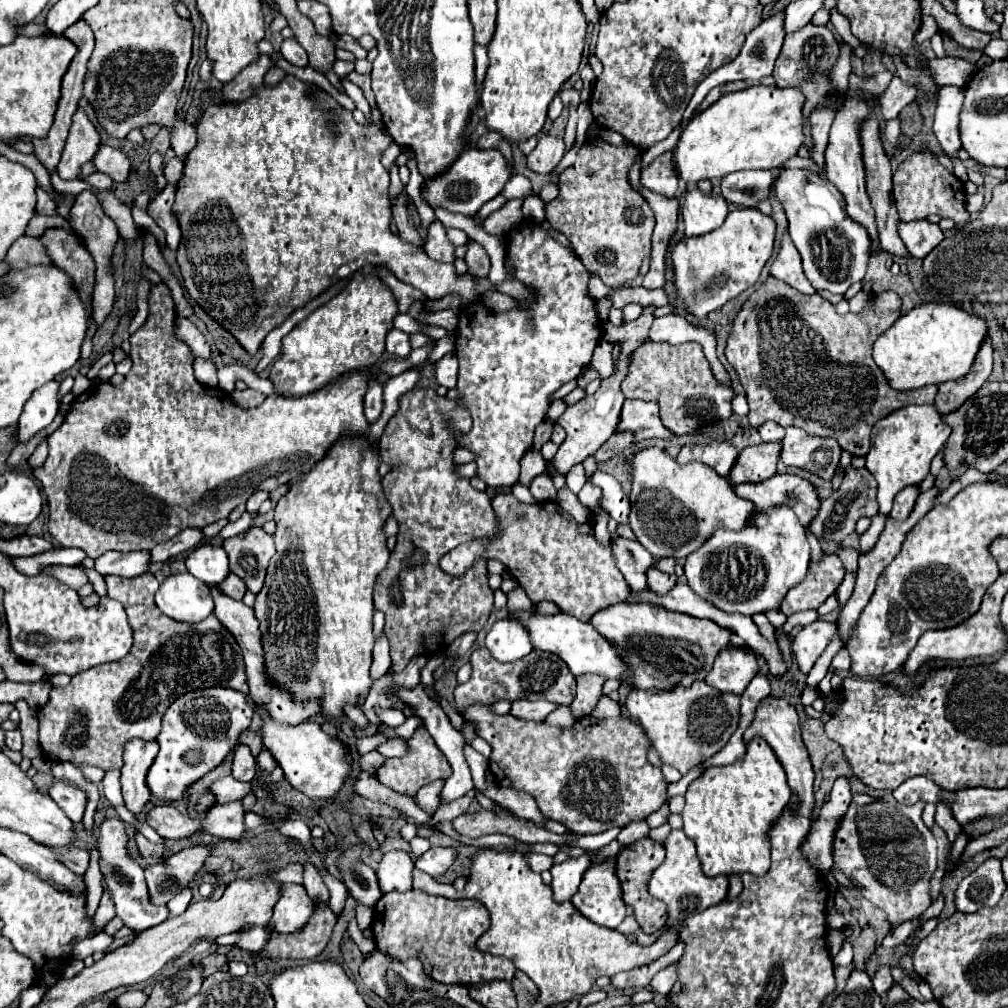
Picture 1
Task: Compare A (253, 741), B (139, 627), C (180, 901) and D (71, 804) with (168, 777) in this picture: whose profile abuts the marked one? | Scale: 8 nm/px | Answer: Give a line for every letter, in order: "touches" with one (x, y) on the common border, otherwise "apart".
A: touches (241, 734)
B: touches (196, 689)
C: apart
D: apart

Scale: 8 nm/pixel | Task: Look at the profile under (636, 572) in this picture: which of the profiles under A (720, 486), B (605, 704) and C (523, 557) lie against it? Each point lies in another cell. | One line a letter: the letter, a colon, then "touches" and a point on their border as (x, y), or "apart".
A: touches (645, 549)
B: apart
C: touches (619, 569)

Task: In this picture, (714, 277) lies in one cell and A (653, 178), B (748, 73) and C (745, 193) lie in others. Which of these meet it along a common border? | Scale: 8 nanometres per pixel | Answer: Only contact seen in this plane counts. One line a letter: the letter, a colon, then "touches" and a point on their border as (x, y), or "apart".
A: apart
B: apart
C: touches (747, 206)

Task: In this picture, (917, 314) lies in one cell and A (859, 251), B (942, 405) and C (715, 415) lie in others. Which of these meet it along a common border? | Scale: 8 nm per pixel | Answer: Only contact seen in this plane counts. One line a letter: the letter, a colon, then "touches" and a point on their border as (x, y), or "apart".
A: apart
B: touches (970, 367)
C: apart

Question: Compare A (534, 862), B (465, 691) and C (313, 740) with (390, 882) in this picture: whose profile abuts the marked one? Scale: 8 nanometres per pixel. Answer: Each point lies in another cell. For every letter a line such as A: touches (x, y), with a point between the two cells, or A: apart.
A: apart
B: apart
C: apart

